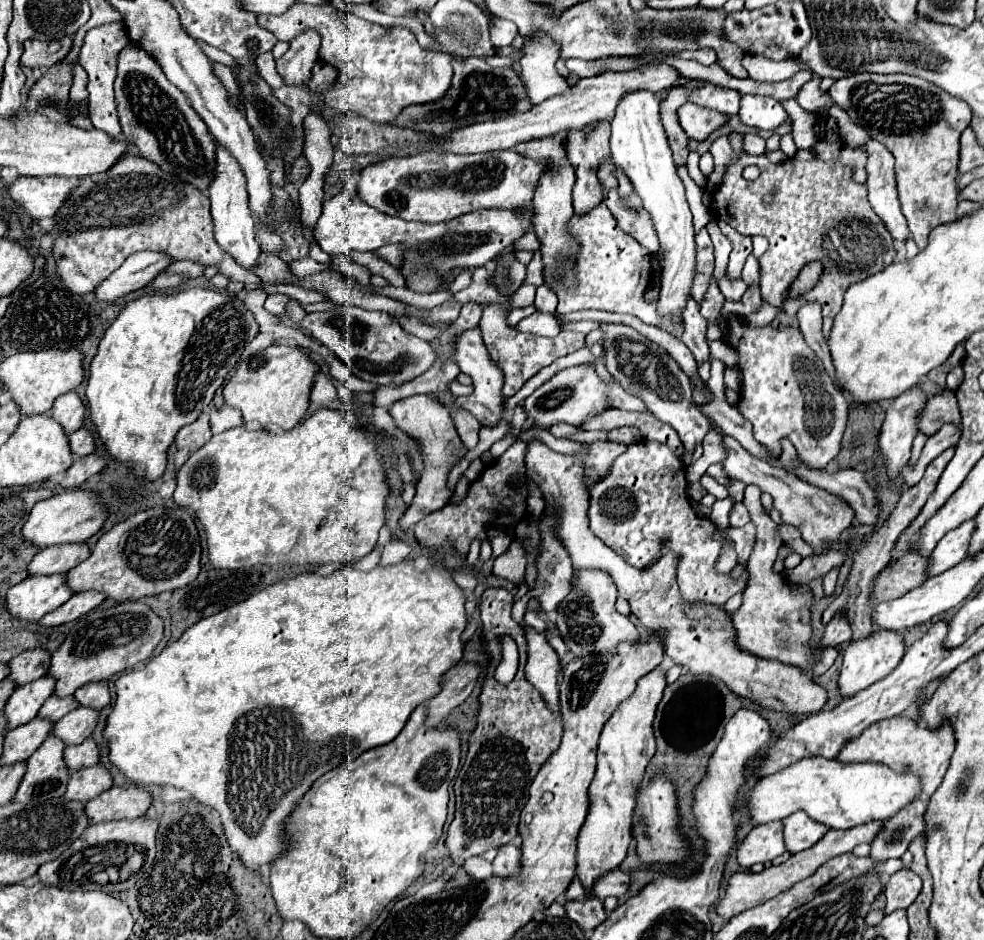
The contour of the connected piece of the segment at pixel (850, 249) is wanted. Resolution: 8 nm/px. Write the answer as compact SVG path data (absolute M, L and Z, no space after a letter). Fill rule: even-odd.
M732 131L728 139L736 159L728 163L724 177L713 193L711 209L729 213L730 223L738 233L750 237L762 235L770 241L768 251L758 261L762 273L762 299L770 301L774 307L784 307L784 313L794 317L794 313L798 313L798 305L780 305L782 293L806 263L820 261L824 265L824 273L816 287L800 297L800 305L806 305L806 301L818 301L824 317L834 317L840 311L842 295L848 285L882 271L896 255L888 229L870 209L866 187L854 183L850 167L842 163L786 159L774 165L764 155L746 153L742 147L742 133ZM748 165L756 165L760 169L760 177L756 181L746 181L742 177L742 171ZM766 195L774 197L772 203L764 201Z

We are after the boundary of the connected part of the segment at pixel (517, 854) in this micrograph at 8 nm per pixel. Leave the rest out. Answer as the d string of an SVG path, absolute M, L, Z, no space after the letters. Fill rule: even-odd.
M502 845L496 859L492 861L494 865L494 875L498 877L512 877L520 873L520 859L522 859L522 849L518 845Z

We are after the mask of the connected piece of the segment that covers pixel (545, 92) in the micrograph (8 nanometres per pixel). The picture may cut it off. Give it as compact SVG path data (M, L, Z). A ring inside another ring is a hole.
M536 35L524 45L520 75L526 87L530 89L528 97L534 105L562 93L568 85L568 81L556 73L554 67L556 61L558 61L558 47L548 37Z

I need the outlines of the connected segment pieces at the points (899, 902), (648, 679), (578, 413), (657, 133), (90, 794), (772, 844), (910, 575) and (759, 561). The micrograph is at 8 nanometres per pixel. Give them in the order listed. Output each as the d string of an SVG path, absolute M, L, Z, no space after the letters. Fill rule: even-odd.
M910 869L894 873L884 887L886 913L892 913L896 909L908 909L908 905L914 903L914 899L918 897L920 889L922 889L922 881Z
M656 667L638 681L634 695L616 709L616 713L608 719L608 723L602 729L598 745L598 767L594 781L588 789L590 807L586 823L578 835L576 875L580 877L586 889L590 889L598 877L616 869L624 861L628 845L634 839L632 815L636 809L636 791L640 789L646 767L656 753L652 721L654 721L654 709L658 707L664 689L666 689L664 671Z
M576 365L576 367L568 367L568 369L560 371L548 383L544 383L542 387L538 387L530 397L526 397L524 403L522 403L522 407L524 407L526 415L528 415L528 419L532 419L532 423L536 427L550 429L556 423L580 425L588 417L592 417L596 413L602 413L606 409L608 401L616 409L636 411L636 413L648 413L647 407L644 407L644 403L638 397L634 397L634 395L630 397L630 393L622 391L622 387L618 385L618 381L604 383L594 373L594 367L592 365Z
M650 91L626 93L626 97L618 101L618 109L612 119L610 151L614 163L632 181L634 191L642 199L642 207L650 213L654 231L660 239L662 285L658 297L658 313L662 317L682 319L686 301L690 297L690 287L694 285L692 281L696 269L696 239L692 227L692 213L684 197L684 185L676 175L672 151L668 147L664 127L660 123L658 103L660 101Z
M94 765L94 767L72 773L66 793L64 793L64 799L88 803L90 799L98 797L102 791L106 791L110 787L112 787L112 777L110 777L108 769Z
M770 821L756 825L746 839L738 843L738 863L742 867L752 867L754 863L774 861L786 851L782 837L782 821Z
M906 553L892 567L882 569L874 581L874 603L898 599L902 593L922 585L922 581L926 581L928 561L930 557L922 553Z
M747 485L743 503L747 507L751 521L756 525L756 545L748 559L748 587L744 589L742 607L732 615L732 625L736 631L736 645L746 653L754 653L762 659L776 659L802 671L808 671L810 677L820 677L830 669L834 659L838 657L838 649L822 649L818 659L814 659L812 647L812 619L810 619L810 605L812 593L808 585L792 585L786 583L782 575L772 573L772 565L776 561L778 549L784 541L778 537L777 524L767 514L761 504L761 491L755 485Z

